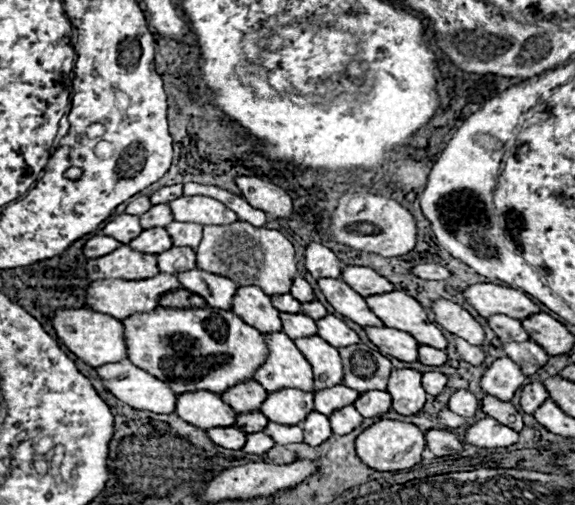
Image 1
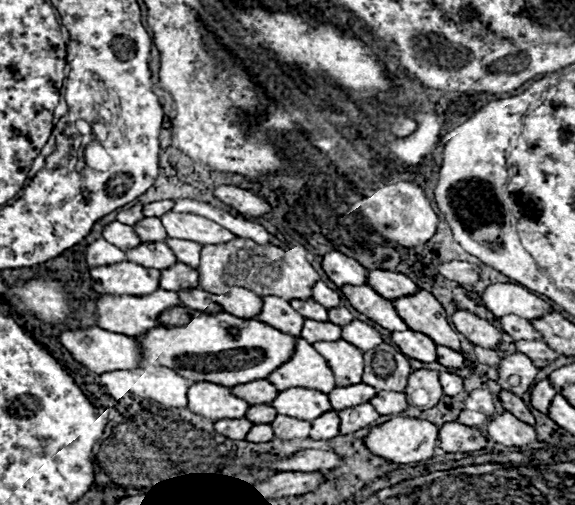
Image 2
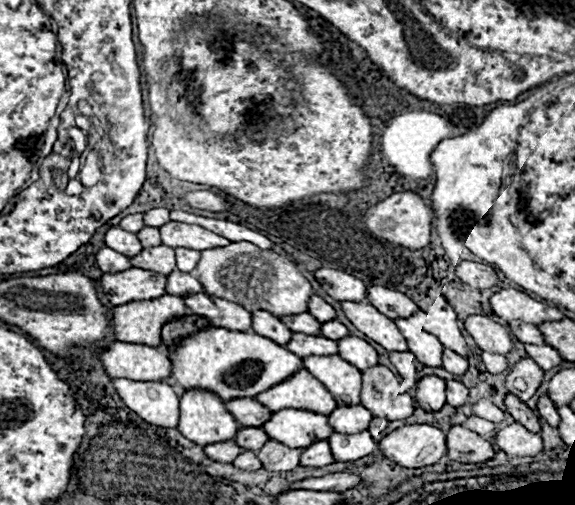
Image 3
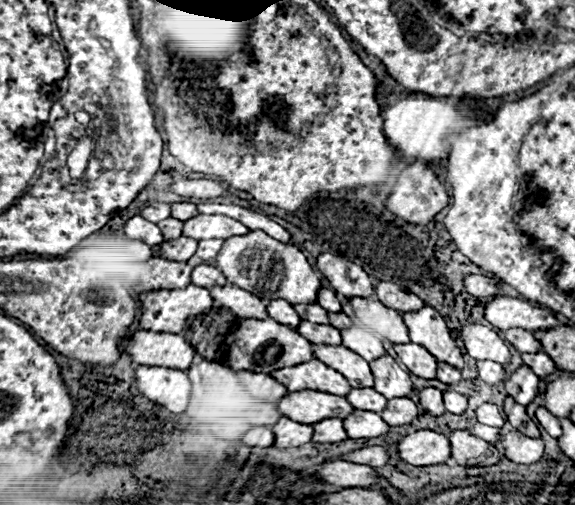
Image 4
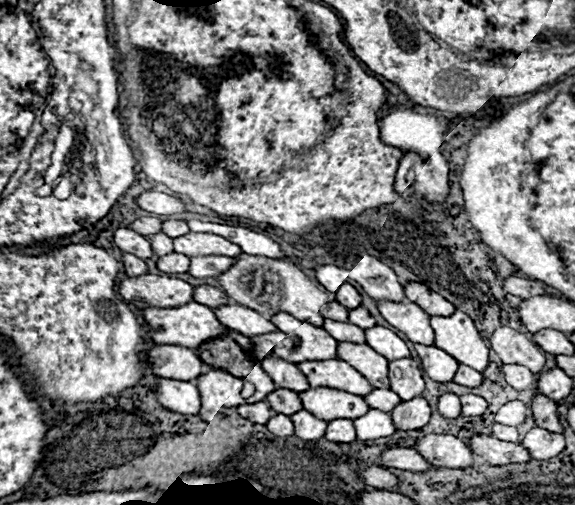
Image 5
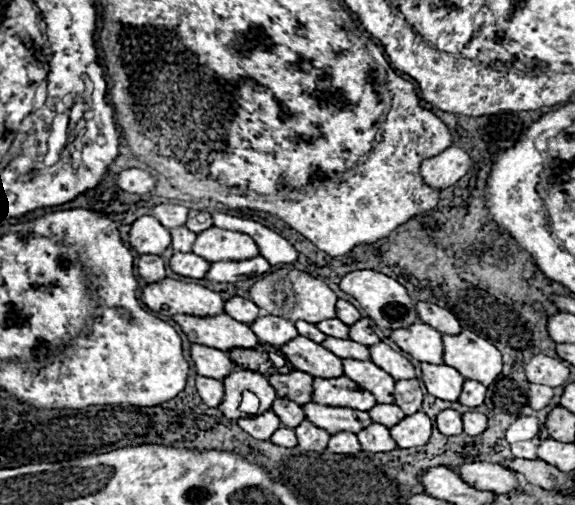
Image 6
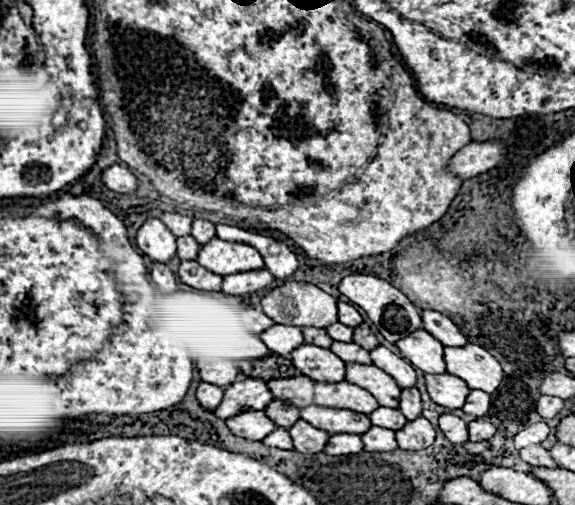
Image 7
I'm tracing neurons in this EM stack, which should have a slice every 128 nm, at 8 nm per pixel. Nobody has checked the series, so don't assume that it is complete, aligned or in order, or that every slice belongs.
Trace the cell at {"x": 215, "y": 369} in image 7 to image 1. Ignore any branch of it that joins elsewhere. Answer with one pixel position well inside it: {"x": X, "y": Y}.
{"x": 98, "y": 339}

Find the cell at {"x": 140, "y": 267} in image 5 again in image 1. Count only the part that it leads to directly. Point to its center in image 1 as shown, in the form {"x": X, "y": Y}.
{"x": 99, "y": 246}

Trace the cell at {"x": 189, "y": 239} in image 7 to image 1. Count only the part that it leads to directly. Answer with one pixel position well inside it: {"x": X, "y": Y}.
{"x": 159, "y": 215}

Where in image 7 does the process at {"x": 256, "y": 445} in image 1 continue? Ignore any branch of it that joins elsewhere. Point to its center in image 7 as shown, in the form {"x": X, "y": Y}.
{"x": 280, "y": 440}

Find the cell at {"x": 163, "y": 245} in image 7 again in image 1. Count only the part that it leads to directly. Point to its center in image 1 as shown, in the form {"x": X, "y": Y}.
{"x": 126, "y": 227}

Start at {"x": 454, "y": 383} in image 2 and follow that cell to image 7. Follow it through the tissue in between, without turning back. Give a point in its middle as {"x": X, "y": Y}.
{"x": 481, "y": 431}

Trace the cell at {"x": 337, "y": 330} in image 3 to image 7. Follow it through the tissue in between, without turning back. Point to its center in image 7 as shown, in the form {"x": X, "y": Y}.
{"x": 362, "y": 335}

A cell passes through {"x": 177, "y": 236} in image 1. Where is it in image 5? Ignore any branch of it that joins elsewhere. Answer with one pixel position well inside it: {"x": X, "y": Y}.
{"x": 202, "y": 268}

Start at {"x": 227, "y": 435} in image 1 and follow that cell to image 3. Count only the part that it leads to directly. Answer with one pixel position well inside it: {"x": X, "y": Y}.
{"x": 226, "y": 453}

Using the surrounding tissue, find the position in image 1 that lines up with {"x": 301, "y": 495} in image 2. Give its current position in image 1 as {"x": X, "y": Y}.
{"x": 302, "y": 504}

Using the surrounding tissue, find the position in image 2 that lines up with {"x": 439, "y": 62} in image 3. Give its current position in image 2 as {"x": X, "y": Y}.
{"x": 438, "y": 57}

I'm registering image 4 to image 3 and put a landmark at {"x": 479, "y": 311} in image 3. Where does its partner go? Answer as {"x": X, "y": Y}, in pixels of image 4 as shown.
{"x": 462, "y": 318}

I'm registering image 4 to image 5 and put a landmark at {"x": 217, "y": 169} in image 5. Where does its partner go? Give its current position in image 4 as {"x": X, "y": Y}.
{"x": 233, "y": 152}

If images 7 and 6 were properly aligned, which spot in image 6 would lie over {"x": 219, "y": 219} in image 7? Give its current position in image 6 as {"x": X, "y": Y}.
{"x": 220, "y": 214}

